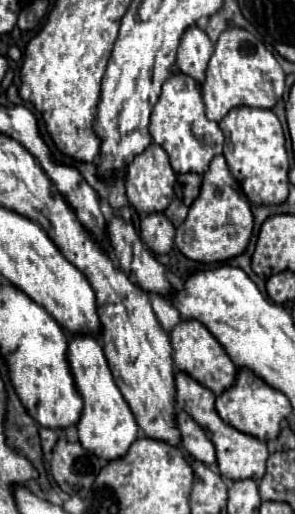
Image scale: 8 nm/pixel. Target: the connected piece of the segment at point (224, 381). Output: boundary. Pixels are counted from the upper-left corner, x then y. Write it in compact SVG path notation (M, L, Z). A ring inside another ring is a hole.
M180 321L172 331L170 331L170 341L172 341L172 357L174 365L178 371L190 375L204 387L208 387L214 395L220 395L224 389L228 389L234 383L236 377L236 365L230 361L222 345L214 339L214 335L198 321Z

